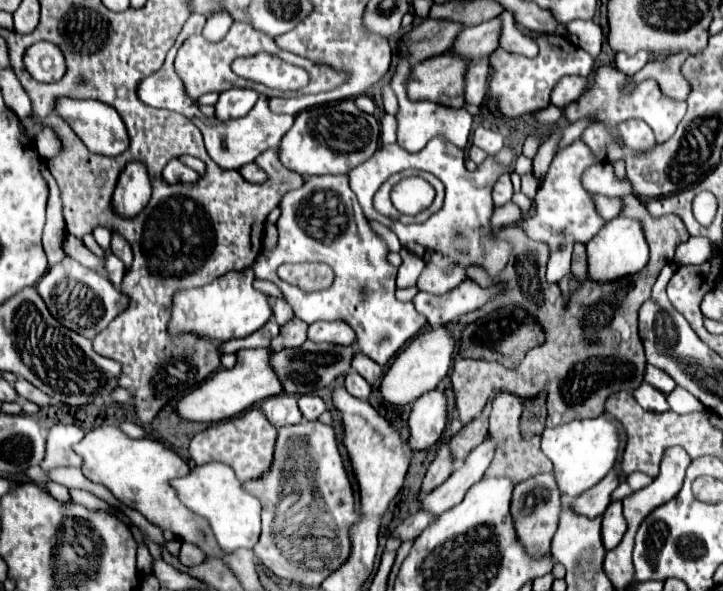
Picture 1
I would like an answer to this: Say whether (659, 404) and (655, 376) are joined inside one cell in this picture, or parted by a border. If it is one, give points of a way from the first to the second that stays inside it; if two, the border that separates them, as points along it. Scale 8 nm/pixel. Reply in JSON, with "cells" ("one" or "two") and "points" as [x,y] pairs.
{"cells":"two","points":[[645,381],[649,385],[654,386],[654,388],[657,388],[658,390],[667,393]]}

